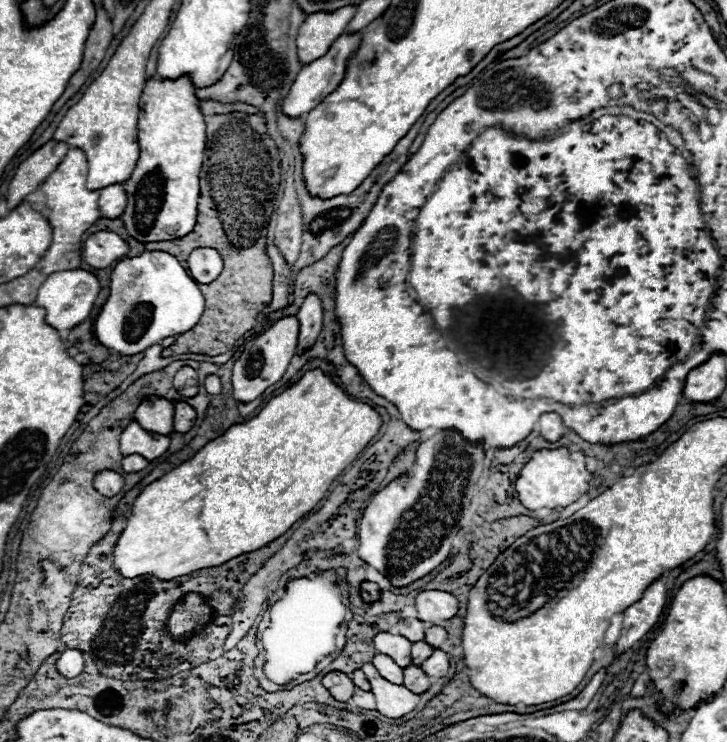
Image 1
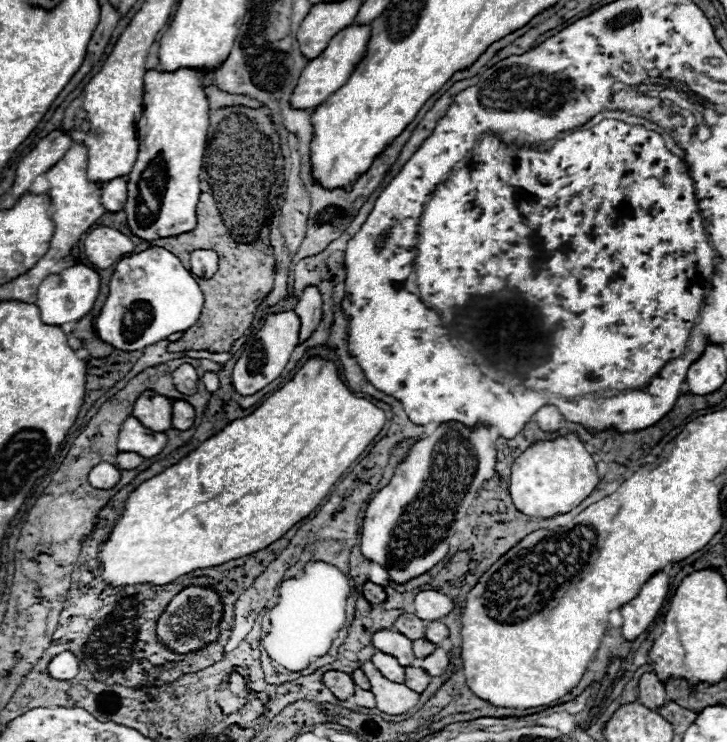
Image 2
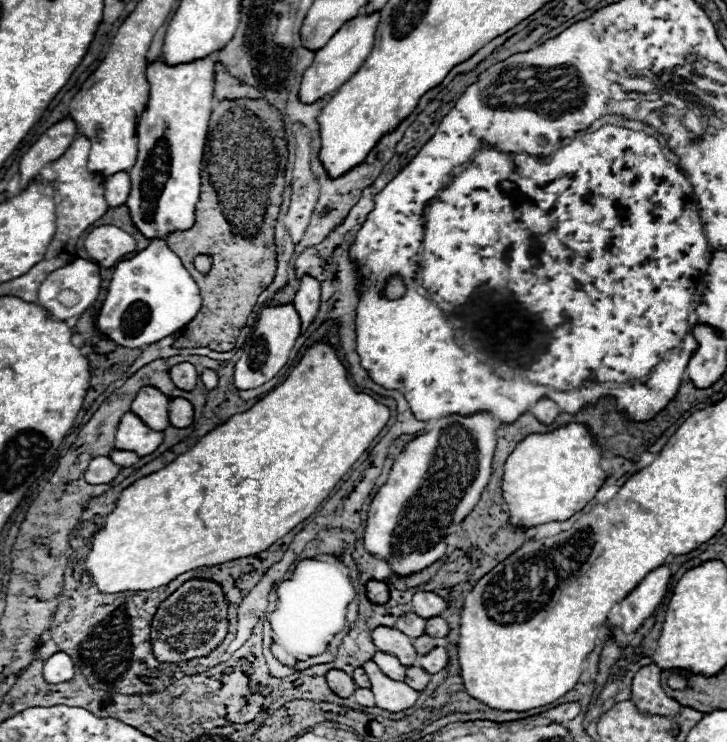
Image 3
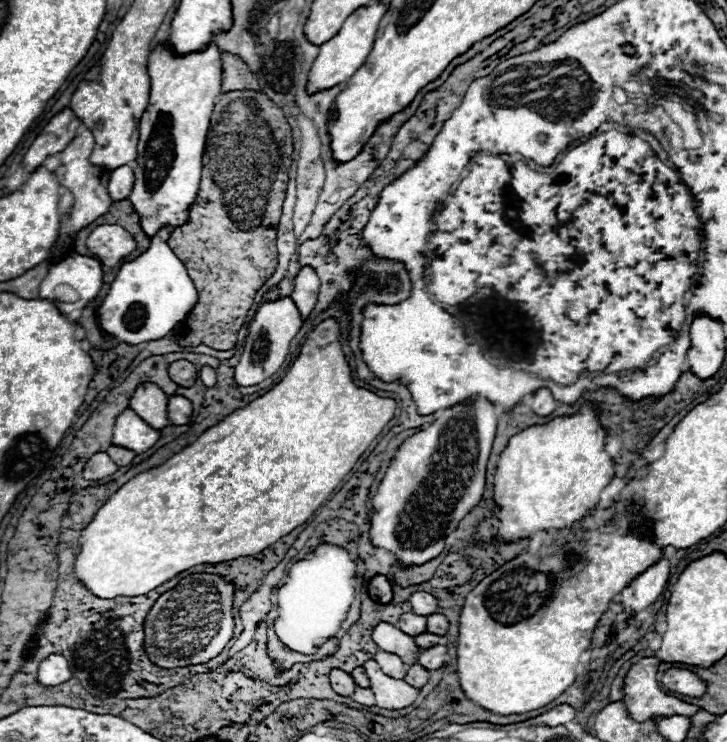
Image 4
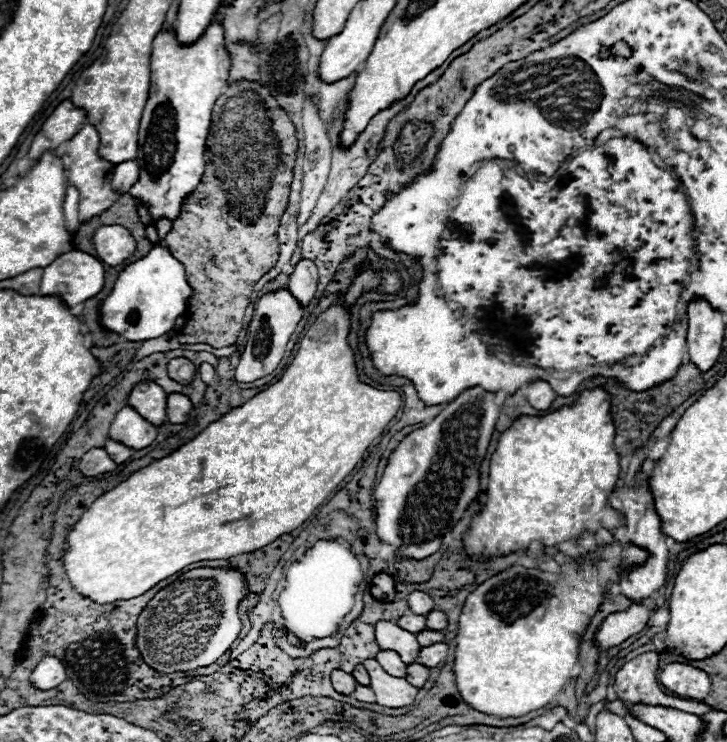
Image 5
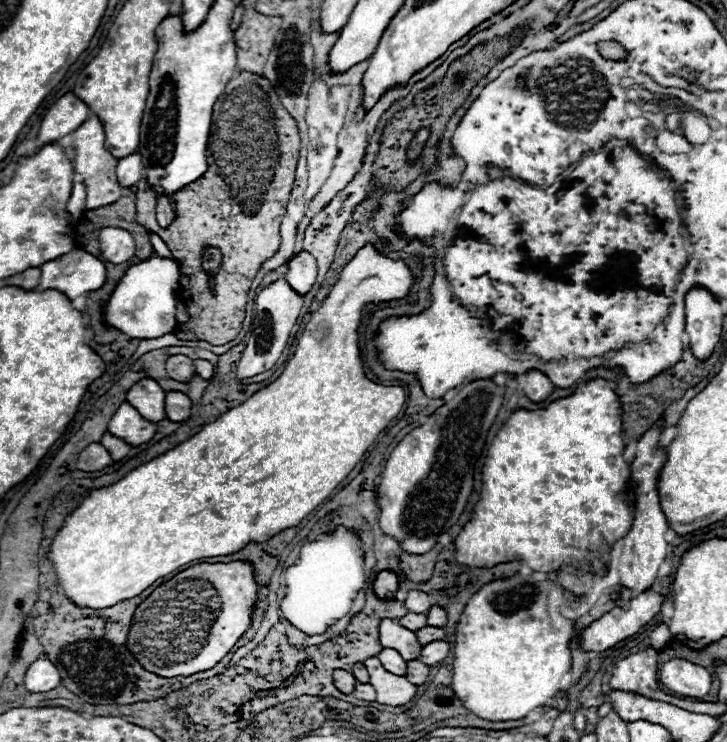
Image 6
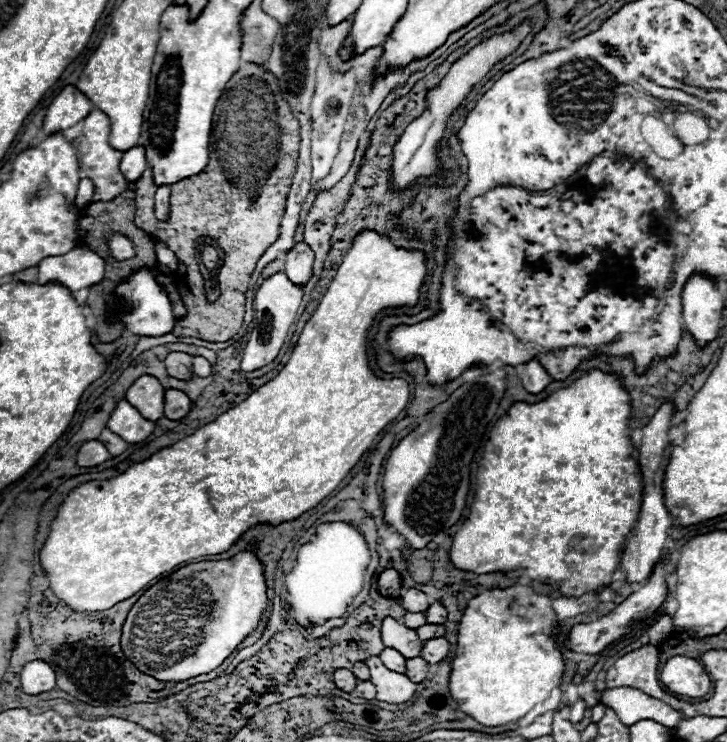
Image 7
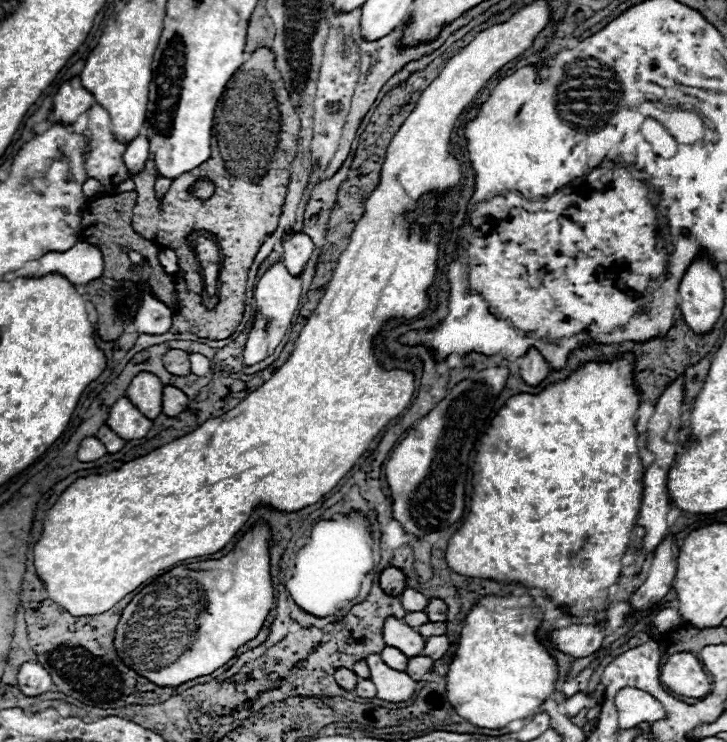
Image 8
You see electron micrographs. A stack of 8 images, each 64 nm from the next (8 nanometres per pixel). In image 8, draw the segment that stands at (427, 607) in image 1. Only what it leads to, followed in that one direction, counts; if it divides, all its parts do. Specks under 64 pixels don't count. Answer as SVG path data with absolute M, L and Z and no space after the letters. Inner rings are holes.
M406 588L406 590L402 592L402 596L400 596L400 602L402 602L402 606L404 606L408 612L418 612L418 610L424 610L424 608L426 608L428 598L426 598L424 594L412 590L412 588Z

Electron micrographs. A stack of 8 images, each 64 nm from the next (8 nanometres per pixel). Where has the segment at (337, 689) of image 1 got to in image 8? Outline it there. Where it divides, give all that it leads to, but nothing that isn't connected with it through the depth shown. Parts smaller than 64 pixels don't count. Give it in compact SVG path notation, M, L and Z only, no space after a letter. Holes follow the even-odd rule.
M348 668L336 670L334 678L336 678L336 684L338 684L340 688L344 688L344 690L354 690L354 686L356 686L356 682L358 682L358 676L356 676L352 670L348 670Z

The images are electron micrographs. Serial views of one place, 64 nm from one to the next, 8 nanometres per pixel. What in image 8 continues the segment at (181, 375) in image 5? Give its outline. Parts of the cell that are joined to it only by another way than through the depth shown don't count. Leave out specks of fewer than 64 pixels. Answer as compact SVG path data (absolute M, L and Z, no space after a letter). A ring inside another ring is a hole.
M172 348L164 354L164 366L166 370L170 370L174 376L180 374L190 374L190 360L188 360L188 352Z

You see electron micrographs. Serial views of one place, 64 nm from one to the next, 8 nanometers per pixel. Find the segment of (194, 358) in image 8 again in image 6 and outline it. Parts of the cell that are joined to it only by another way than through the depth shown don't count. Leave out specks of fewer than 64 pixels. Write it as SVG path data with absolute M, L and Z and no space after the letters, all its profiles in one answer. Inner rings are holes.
M196 360L194 368L196 368L196 374L206 378L206 380L210 380L214 376L214 366L208 360Z

